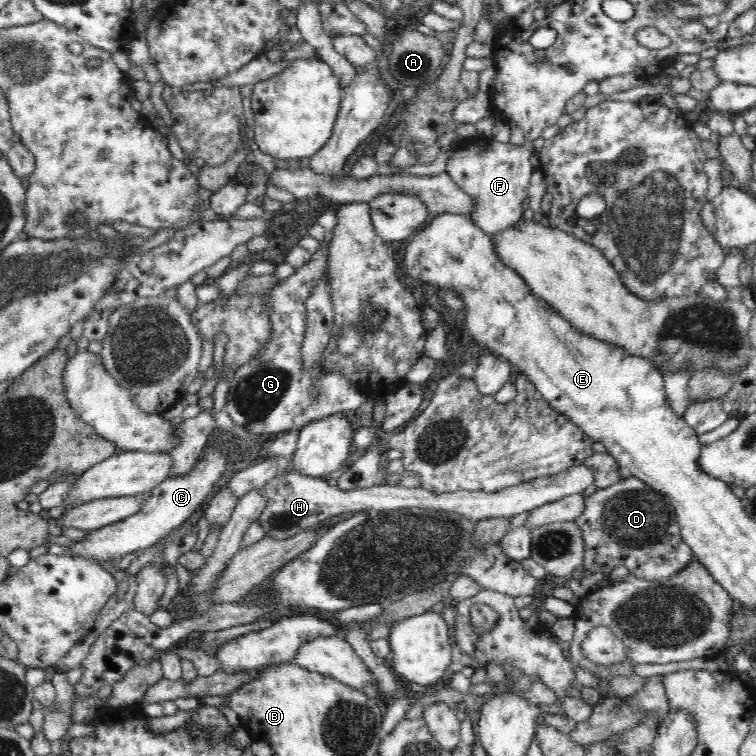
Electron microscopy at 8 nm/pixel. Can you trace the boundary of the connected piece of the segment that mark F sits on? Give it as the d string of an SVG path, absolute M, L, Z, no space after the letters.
M480 136L462 139L447 158L445 172L454 185L472 197L473 208L462 215L471 218L484 233L492 235L523 218L522 202L528 196L530 176L535 171L530 163L532 152L522 144L500 142L494 137Z

